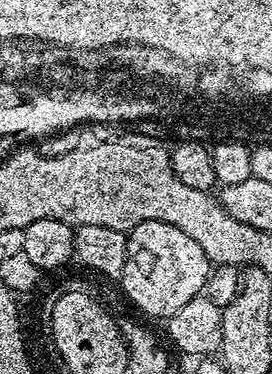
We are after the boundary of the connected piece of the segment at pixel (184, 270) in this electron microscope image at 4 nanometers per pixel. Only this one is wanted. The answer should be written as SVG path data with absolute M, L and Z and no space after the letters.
M145 220L127 234L128 255L121 285L127 298L143 314L166 320L193 296L204 293L213 263L205 256L201 244L173 224L161 220Z

